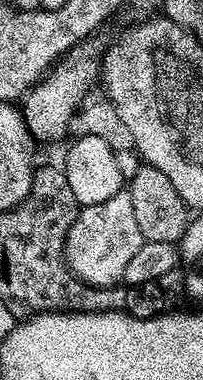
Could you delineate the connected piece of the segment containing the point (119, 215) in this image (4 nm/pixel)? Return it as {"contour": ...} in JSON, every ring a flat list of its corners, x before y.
{"contour":[[123,191,112,195,112,199,104,199,104,203,79,208,78,217,66,236,66,265,79,281,114,287,123,280,124,269,142,244,136,214,132,212,132,199,129,192]]}

